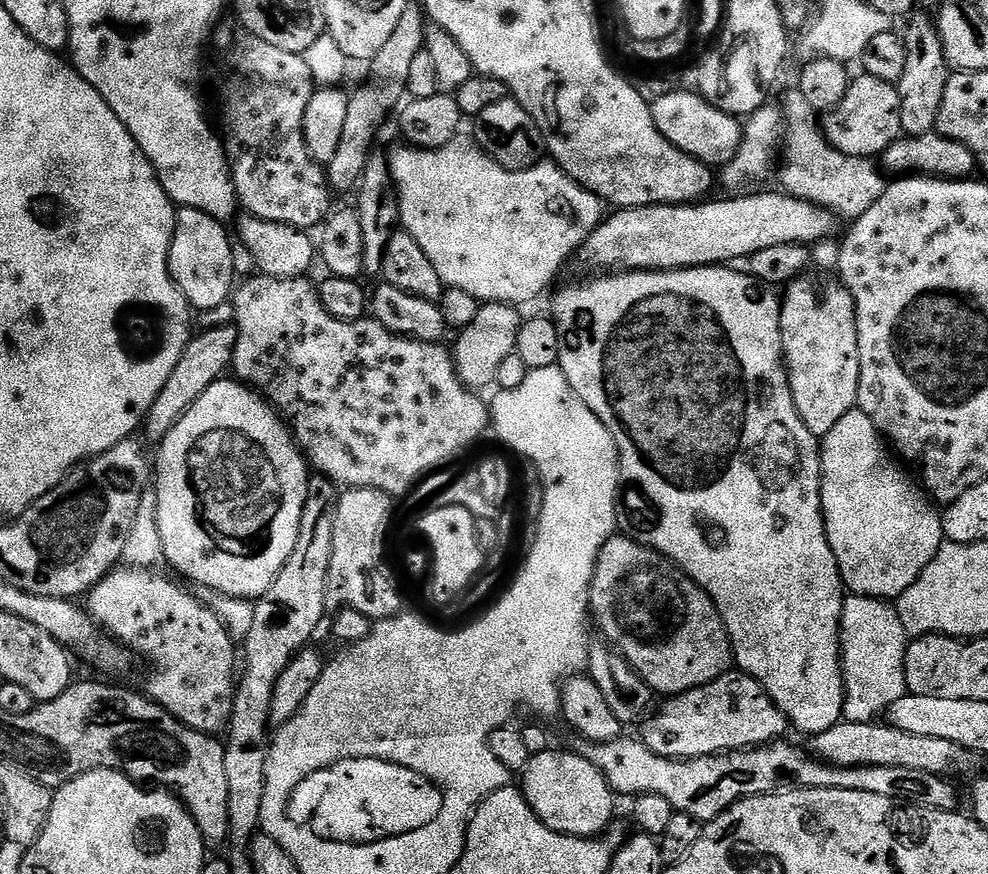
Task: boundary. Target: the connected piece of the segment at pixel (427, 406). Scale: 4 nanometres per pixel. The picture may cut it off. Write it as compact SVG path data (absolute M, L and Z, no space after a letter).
M257 274L251 278L245 279L243 283L241 283L239 287L235 289L234 303L236 305L236 319L234 321L236 325L236 344L232 348L231 371L234 373L235 379L251 386L253 389L255 389L255 391L259 392L265 400L269 401L272 407L275 408L277 412L282 414L283 419L286 421L296 443L300 445L300 451L304 453L309 465L311 465L311 467L315 469L315 471L317 468L317 470L320 471L322 475L329 476L330 479L337 480L338 483L344 484L343 487L345 489L376 488L379 492L387 492L388 495L393 498L404 496L408 491L411 490L412 483L414 483L415 480L423 474L423 472L428 472L431 470L431 468L436 468L439 466L439 464L446 463L447 460L451 458L451 456L456 456L460 451L463 450L463 448L470 447L471 444L474 443L475 440L478 439L484 431L489 431L489 405L485 403L485 401L483 404L483 402L480 401L478 397L476 397L479 395L477 395L477 393L473 391L473 389L466 387L466 385L462 381L460 381L460 376L456 373L456 362L453 353L449 351L449 349L447 352L447 350L443 348L443 343L433 342L430 340L416 340L413 338L413 336L399 336L398 333L390 331L386 326L382 326L382 322L378 322L377 320L375 320L375 318L365 318L363 320L339 320L338 318L334 318L322 306L317 285L315 283L311 284L311 282L308 281L308 278L289 278L287 280L283 280L282 278L278 278L277 276L265 276L263 274Z

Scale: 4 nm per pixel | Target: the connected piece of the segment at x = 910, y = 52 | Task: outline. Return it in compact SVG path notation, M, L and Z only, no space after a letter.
M915 13L911 24L904 32L906 46L905 73L899 79L899 120L900 129L905 135L921 136L936 127L938 110L945 94L946 82L950 75L945 60L942 42L933 17L929 14Z

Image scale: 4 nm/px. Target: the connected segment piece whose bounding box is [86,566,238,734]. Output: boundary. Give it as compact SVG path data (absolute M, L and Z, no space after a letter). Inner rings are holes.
M124 567L113 568L88 589L88 612L109 637L156 664L148 676L147 695L186 726L219 733L232 716L238 683L238 648L232 645L223 618L194 593L187 592L183 583L175 584L159 570ZM204 672L208 684L204 684Z

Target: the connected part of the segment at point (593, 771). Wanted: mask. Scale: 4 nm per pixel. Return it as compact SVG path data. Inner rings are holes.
M556 751L530 756L522 773L524 798L550 830L561 832L563 836L599 837L616 812L617 793L613 792L598 766L591 764L579 751Z

